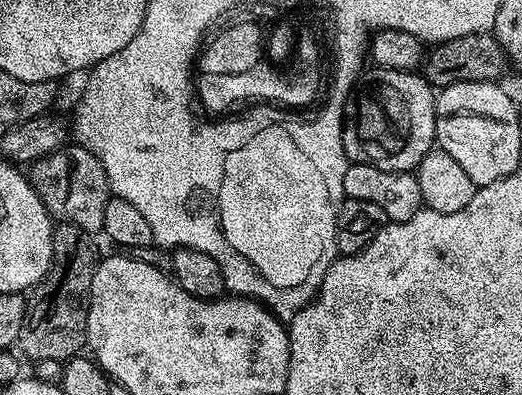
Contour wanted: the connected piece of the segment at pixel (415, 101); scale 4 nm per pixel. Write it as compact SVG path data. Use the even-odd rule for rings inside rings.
M377 62L371 63L361 73L360 79L350 89L350 97L342 119L342 137L351 160L376 162L380 166L415 167L424 158L424 154L435 143L436 106L439 89L434 88L435 81L424 76L421 71L409 72L396 66Z

